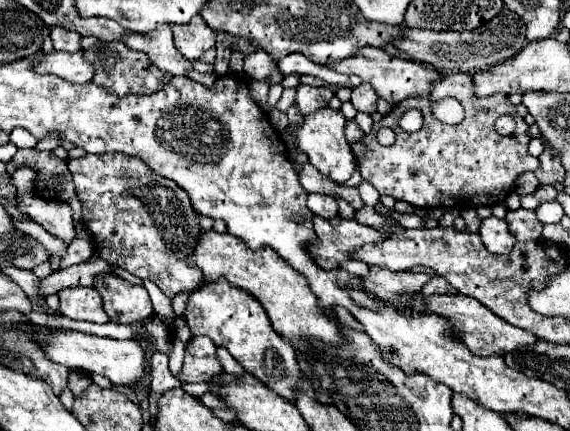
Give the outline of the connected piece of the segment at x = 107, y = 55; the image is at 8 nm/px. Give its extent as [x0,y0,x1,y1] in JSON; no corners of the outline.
[83,40,171,98]

